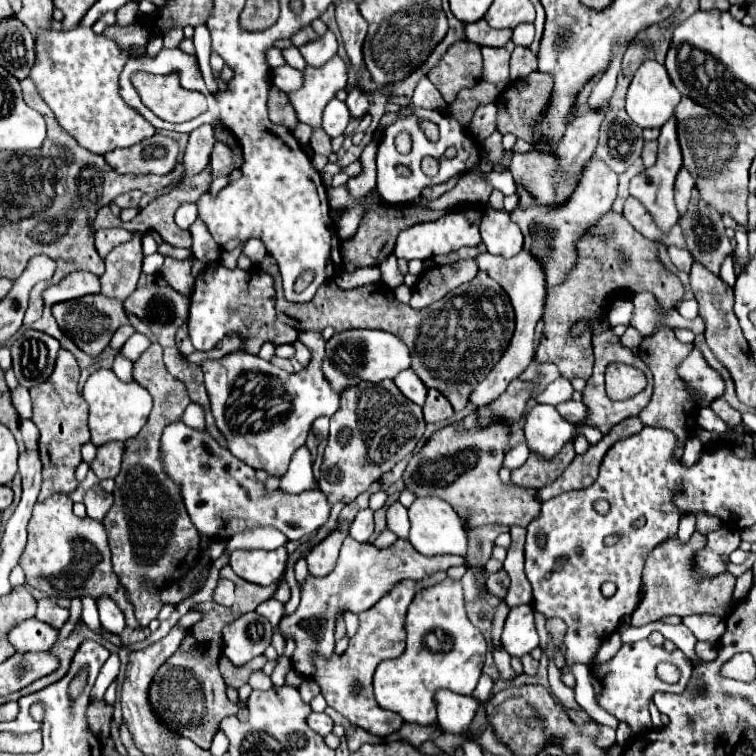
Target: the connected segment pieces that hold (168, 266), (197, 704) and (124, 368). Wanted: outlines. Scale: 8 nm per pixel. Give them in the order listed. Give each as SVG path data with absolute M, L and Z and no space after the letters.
M168 258L162 266L162 278L168 282L170 288L174 288L176 292L190 296L190 292L194 290L194 276L190 274L190 260L172 260Z
M238 580L238 582L236 582L236 588L238 588L238 598L236 598L234 606L230 606L230 608L220 606L220 604L216 604L216 602L206 602L206 604L196 606L196 610L202 612L202 620L200 620L198 624L194 624L194 628L190 628L190 632L188 632L186 638L182 640L182 646L170 656L170 660L168 660L166 664L160 666L160 670L156 672L154 682L152 682L152 686L150 686L150 702L152 702L152 706L154 706L154 710L156 710L156 714L162 718L162 722L164 722L170 730L178 732L180 736L190 738L196 746L200 746L200 748L204 748L204 750L210 748L212 738L214 738L214 734L218 732L220 720L226 718L226 716L238 714L238 706L228 700L228 696L226 696L226 684L224 684L224 680L222 680L222 676L220 676L220 672L218 672L218 658L220 658L220 654L222 654L222 646L220 646L220 644L222 644L222 628L224 628L230 620L236 620L238 616L242 616L242 614L246 614L246 612L250 612L250 610L256 610L258 604L262 604L262 602L268 600L268 598L272 598L272 594L274 594L276 588L278 588L278 582L274 582L274 584L270 584L270 586L258 586L258 584L250 584L250 582L246 582L246 580Z
M120 354L114 358L114 364L112 364L112 372L122 380L122 382L130 382L132 380L132 362L122 358Z

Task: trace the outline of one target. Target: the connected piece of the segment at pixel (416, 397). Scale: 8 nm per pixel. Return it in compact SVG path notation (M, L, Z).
M402 370L396 378L394 378L394 384L398 386L398 390L408 398L412 400L414 404L422 406L424 400L426 400L426 392L428 388L422 384L422 380L414 374L414 370Z

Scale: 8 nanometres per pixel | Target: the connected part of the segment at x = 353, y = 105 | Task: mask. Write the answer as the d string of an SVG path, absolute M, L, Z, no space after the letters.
M354 88L348 92L348 98L346 98L346 106L350 110L350 116L352 118L362 118L368 114L368 100L364 96L362 90Z

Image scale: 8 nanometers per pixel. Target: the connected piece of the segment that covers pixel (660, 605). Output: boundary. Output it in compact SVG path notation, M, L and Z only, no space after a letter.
M694 530L688 542L680 542L678 536L664 540L646 556L644 564L644 598L640 600L638 608L630 616L632 626L644 626L648 622L660 620L664 616L690 616L690 614L726 614L726 606L732 600L736 578L730 572L724 572L714 578L700 580L694 574L694 554L704 548L706 536Z

